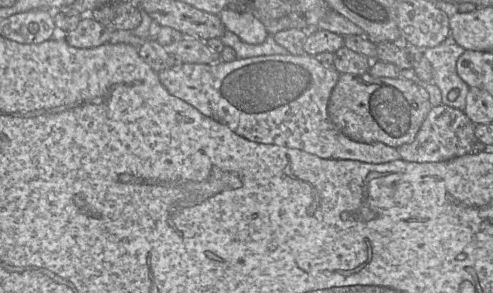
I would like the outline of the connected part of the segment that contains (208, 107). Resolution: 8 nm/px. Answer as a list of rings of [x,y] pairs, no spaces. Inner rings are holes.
[[[266,55],[233,62],[184,63],[158,73],[167,91],[187,102],[202,114],[226,125],[248,140],[296,148],[325,159],[357,160],[381,164],[401,159],[398,150],[383,143],[360,143],[344,135],[330,120],[327,107],[331,92],[341,74],[334,67],[325,67],[314,56]]]

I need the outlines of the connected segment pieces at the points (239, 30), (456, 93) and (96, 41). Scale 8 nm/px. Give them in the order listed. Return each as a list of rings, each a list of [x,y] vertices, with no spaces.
[[[226,7],[219,13],[219,17],[228,31],[247,44],[262,44],[269,34],[264,23],[248,11]]]
[[[451,35],[438,46],[423,50],[433,68],[432,82],[441,91],[442,104],[463,112],[470,87],[458,76],[456,63],[464,51]]]
[[[82,16],[76,29],[67,32],[64,37],[75,48],[95,48],[110,43],[112,31],[94,20],[91,16]]]

